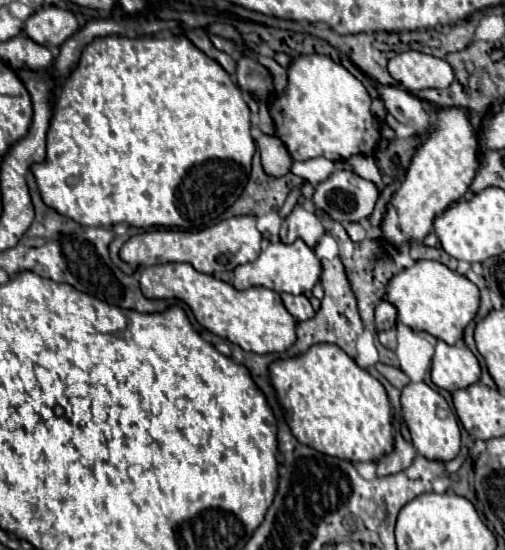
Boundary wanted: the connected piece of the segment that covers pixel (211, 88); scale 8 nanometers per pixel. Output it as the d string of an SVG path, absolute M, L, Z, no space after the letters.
M104 36L104 38L96 38L84 48L78 68L68 76L66 84L62 84L54 104L54 114L50 120L46 160L42 164L34 164L32 174L38 182L44 204L62 216L72 218L74 222L82 226L112 228L114 224L124 222L134 228L164 226L164 228L180 228L186 232L200 232L204 228L214 226L218 218L244 192L244 186L250 176L250 162L254 152L256 152L256 146L250 136L250 110L242 98L242 90L218 62L214 62L204 52L200 52L186 36L180 36L176 40Z

